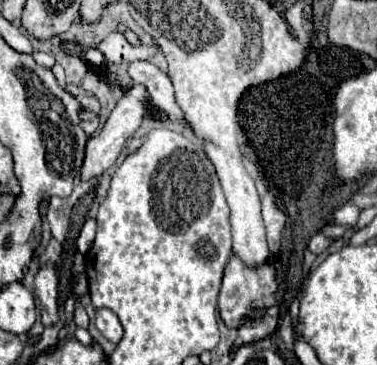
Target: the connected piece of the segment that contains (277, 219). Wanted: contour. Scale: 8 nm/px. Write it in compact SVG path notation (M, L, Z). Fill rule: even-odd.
M266 193L262 197L262 217L268 233L268 247L272 253L278 253L282 249L282 229L286 223L286 215L280 209L276 209L272 193Z

